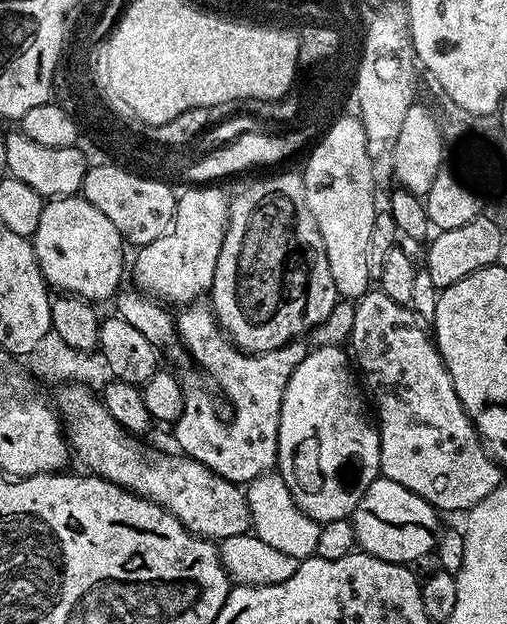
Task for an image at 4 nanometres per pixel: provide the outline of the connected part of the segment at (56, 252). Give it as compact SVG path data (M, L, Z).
M78 195L52 199L45 204L32 242L42 276L55 292L73 293L83 299L99 301L110 294L111 298L123 286L122 234L104 213L100 213L100 209L96 209L96 205Z

